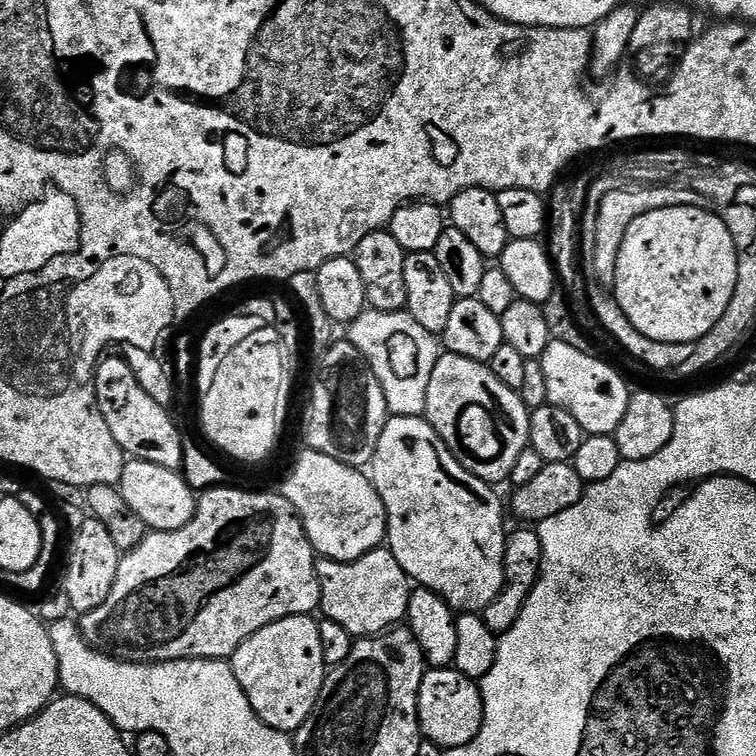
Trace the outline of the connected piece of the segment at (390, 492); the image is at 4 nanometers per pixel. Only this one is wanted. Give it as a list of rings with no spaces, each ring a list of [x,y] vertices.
[[[389,415],[388,421],[386,422],[386,426],[382,430],[382,438],[378,438],[378,446],[374,450],[374,458],[372,459],[370,465],[370,479],[372,481],[372,485],[374,486],[374,490],[378,490],[378,494],[382,498],[382,502],[386,506],[386,514],[388,515],[388,535],[386,537],[386,547],[389,552],[394,554],[394,558],[398,558],[398,566],[402,566],[402,570],[405,574],[408,575],[409,581],[415,582],[419,587],[428,588],[434,594],[438,594],[448,603],[448,607],[455,610],[460,614],[480,614],[483,613],[484,608],[486,606],[490,606],[490,602],[494,602],[494,598],[498,598],[498,594],[502,590],[502,586],[504,585],[504,551],[506,550],[506,531],[504,532],[504,512],[506,516],[506,508],[500,505],[500,500],[496,497],[497,489],[493,487],[491,484],[487,484],[486,481],[478,479],[474,474],[470,474],[467,472],[465,468],[462,467],[461,464],[456,461],[456,455],[452,453],[451,450],[446,446],[446,442],[442,437],[437,434],[431,424],[428,423],[427,419],[424,416],[393,416]]]

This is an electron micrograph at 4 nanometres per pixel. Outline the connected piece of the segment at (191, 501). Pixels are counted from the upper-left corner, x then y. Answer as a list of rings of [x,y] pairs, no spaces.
[[[129,459],[122,470],[118,487],[130,510],[134,510],[134,514],[138,514],[151,531],[182,530],[182,526],[191,522],[196,513],[197,493],[186,483],[183,475],[170,468],[154,466],[154,462]]]

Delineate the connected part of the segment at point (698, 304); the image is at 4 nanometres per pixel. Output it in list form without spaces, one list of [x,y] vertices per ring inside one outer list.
[[[670,206],[666,210],[650,210],[650,214],[630,222],[626,238],[622,238],[622,250],[618,250],[614,295],[626,318],[646,338],[660,343],[694,344],[726,314],[737,282],[738,254],[726,222],[704,206]]]

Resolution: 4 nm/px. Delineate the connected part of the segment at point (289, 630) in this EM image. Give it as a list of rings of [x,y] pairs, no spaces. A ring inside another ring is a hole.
[[[312,616],[282,618],[246,638],[246,642],[242,642],[236,653],[230,657],[230,663],[234,670],[234,678],[238,678],[250,706],[254,706],[260,721],[279,732],[294,734],[303,726],[306,718],[310,718],[322,694],[326,665],[322,658],[320,625]]]

